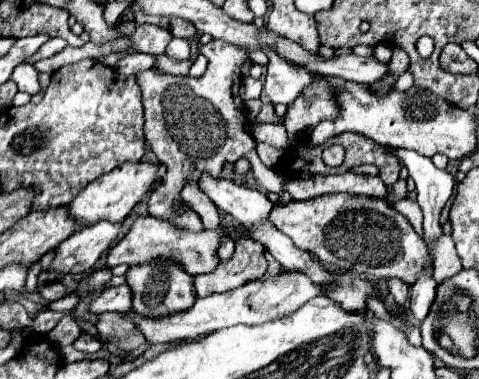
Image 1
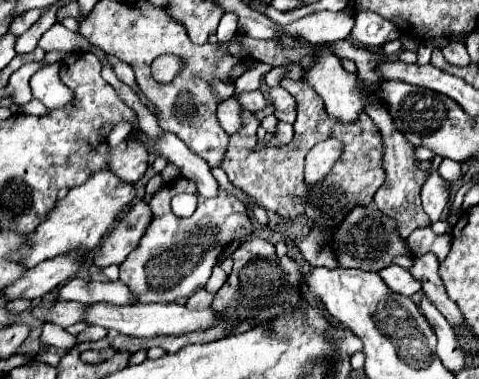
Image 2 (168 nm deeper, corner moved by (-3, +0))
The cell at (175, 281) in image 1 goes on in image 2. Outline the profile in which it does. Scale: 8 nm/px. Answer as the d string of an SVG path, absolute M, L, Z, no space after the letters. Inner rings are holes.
M179 179L175 187L167 185L163 191L159 191L151 199L149 207L155 217L145 237L133 251L133 255L129 255L125 263L119 265L121 269L119 279L129 287L129 291L133 291L133 295L141 303L181 303L185 305L187 299L195 291L205 287L211 275L211 269L221 257L225 245L233 239L245 241L255 231L255 227L251 225L247 217L245 205L239 199L225 193L223 189L219 191L219 197L215 199L199 197L197 211L191 217L177 217L169 207L177 191L195 193L195 183L187 179Z

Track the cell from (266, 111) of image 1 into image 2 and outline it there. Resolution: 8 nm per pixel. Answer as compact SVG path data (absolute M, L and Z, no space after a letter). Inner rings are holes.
M251 91L251 93L241 93L239 97L239 103L243 109L247 111L261 111L267 107L267 101L263 97L261 91Z

